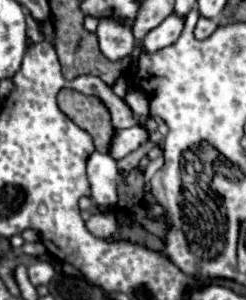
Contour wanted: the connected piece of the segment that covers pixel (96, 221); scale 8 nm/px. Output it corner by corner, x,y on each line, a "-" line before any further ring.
92,214
90,220
86,222
86,228
88,228
94,236
98,236
98,238
112,236
112,234
118,230
116,216
114,216
114,214

